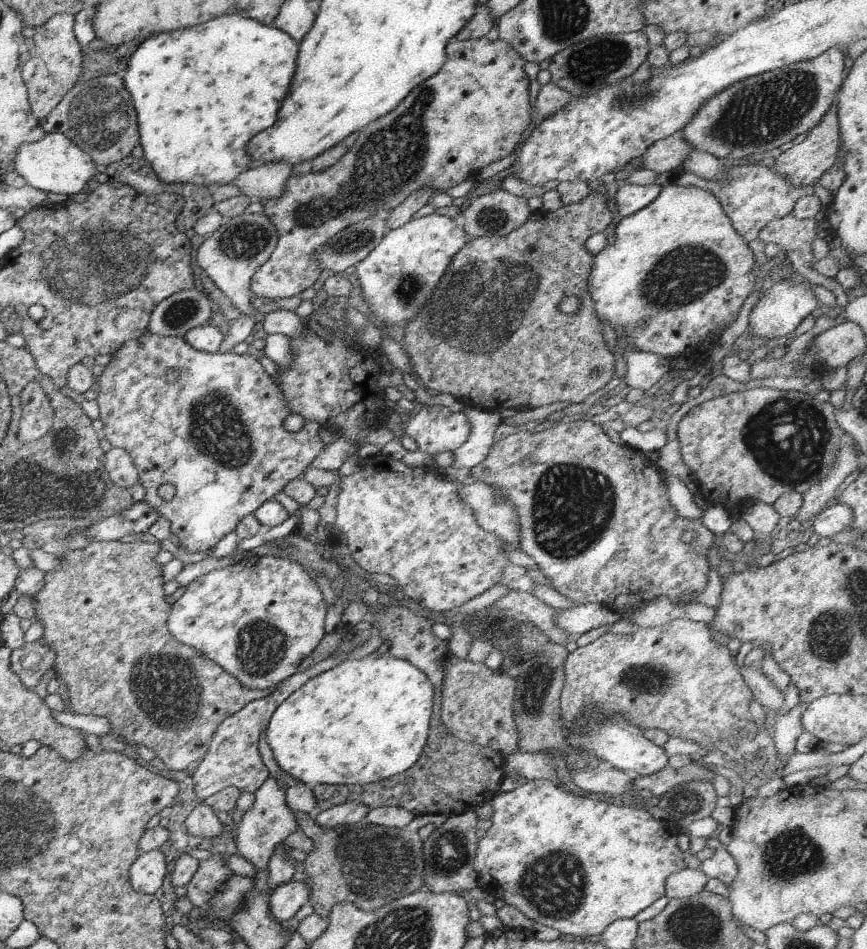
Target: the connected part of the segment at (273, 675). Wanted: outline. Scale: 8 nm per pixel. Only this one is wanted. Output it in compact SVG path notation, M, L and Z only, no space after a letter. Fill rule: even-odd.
M262 551L252 553L231 567L206 573L187 585L186 592L171 605L168 630L175 639L197 648L248 689L273 688L298 672L300 663L327 634L324 618L329 605L322 591L299 563L282 556Z

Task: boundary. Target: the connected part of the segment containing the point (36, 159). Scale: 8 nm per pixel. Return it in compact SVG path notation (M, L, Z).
M47 133L44 138L33 143L24 143L14 159L16 172L22 176L31 187L54 194L78 194L88 192L96 183L94 176L100 173L101 167L93 158L82 150L73 140L64 133Z

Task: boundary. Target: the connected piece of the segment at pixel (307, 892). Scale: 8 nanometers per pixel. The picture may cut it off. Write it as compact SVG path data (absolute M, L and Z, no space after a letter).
M308 879L305 881L291 880L285 882L273 890L273 893L269 896L268 904L271 910L271 915L280 923L284 920L294 917L296 912L304 906L304 904L310 904L311 886L308 884Z

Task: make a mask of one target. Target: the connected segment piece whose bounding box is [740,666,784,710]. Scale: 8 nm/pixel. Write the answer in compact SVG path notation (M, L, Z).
M748 666L740 668L740 674L752 690L753 699L765 709L776 710L783 706L784 695L764 676L762 669Z

